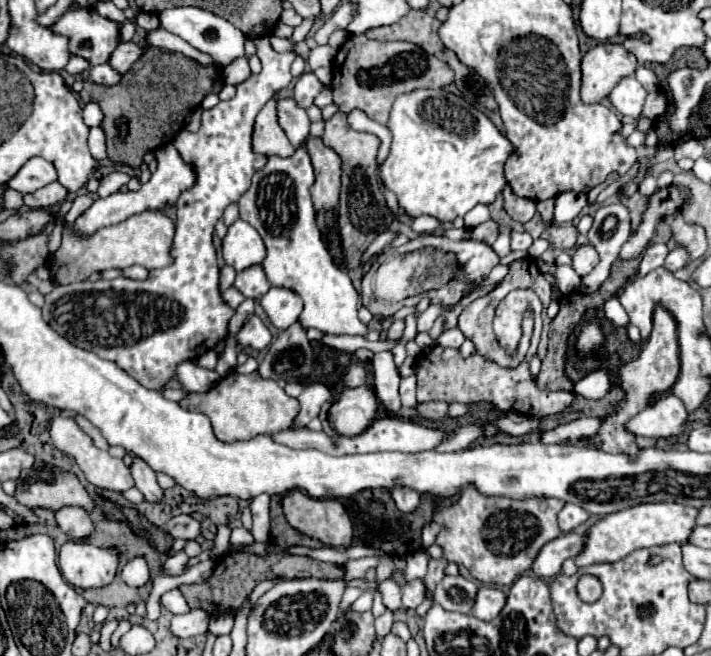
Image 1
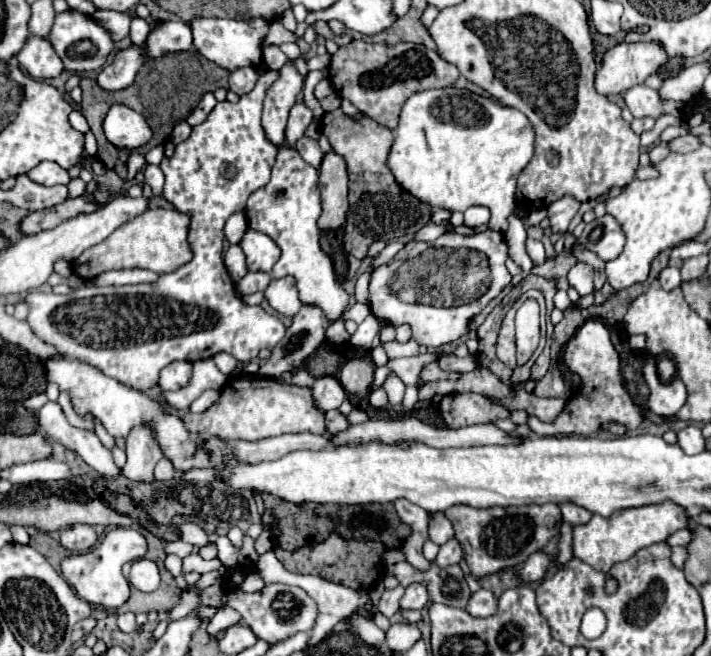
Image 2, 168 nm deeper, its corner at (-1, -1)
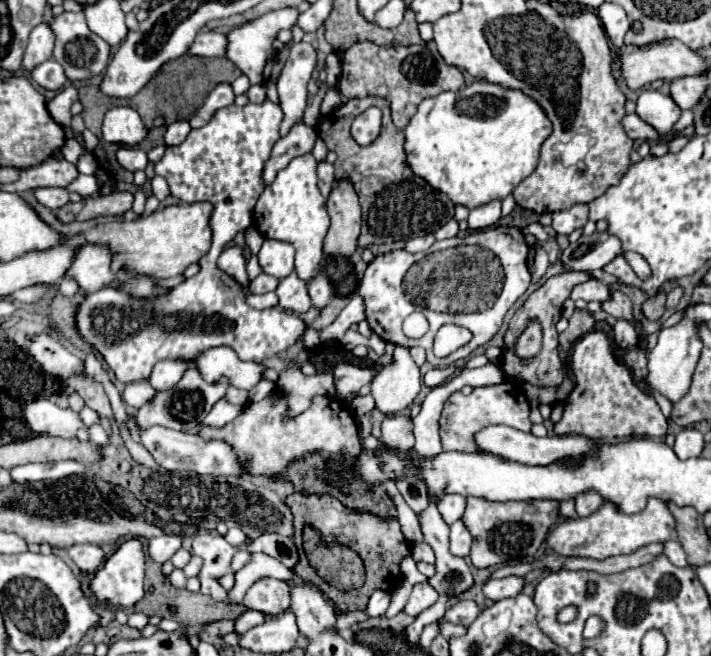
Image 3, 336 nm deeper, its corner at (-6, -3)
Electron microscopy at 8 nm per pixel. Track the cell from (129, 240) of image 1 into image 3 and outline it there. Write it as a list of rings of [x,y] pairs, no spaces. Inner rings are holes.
[[[210,202],[196,204],[176,204],[166,206],[164,210],[156,210],[148,216],[140,216],[132,222],[126,220],[110,220],[104,224],[96,224],[94,228],[84,230],[84,238],[94,244],[108,244],[114,252],[114,268],[128,266],[138,274],[148,274],[156,278],[170,278],[182,274],[190,264],[198,262],[212,244],[212,228],[208,226],[208,218],[212,216]]]

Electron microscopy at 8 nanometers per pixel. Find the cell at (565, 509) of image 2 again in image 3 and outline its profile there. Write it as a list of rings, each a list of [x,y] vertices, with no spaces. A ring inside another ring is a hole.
[[[594,490],[578,494],[576,496],[576,512],[578,516],[590,516],[592,512],[596,512],[602,506],[604,498],[600,498],[600,494],[596,494]]]

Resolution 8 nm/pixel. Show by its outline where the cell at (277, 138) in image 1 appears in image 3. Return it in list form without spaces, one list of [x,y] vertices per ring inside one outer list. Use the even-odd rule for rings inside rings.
[[[298,42],[290,48],[288,60],[278,78],[280,108],[284,120],[280,126],[280,136],[286,136],[290,128],[302,120],[302,112],[308,106],[308,80],[316,68],[316,50],[308,42]]]

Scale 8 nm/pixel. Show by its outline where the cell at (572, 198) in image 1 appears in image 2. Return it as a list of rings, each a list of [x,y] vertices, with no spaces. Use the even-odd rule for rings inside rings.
[[[563,196],[555,202],[551,202],[547,206],[547,214],[549,214],[549,220],[551,220],[551,230],[557,232],[557,234],[567,232],[571,220],[579,212],[579,208],[581,208],[581,202],[575,200],[573,196]]]

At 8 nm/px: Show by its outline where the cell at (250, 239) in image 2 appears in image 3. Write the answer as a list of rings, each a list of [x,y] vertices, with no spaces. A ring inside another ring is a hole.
[[[266,238],[258,260],[266,274],[272,274],[282,280],[294,272],[294,246],[288,242]]]

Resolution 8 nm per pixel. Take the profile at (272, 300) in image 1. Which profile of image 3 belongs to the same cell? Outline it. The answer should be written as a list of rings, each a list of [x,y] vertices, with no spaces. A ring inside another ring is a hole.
[[[292,272],[284,280],[280,280],[280,284],[276,288],[276,294],[280,298],[280,306],[284,310],[294,312],[294,314],[304,314],[312,306],[310,298],[308,298],[306,282],[300,280],[296,272]]]

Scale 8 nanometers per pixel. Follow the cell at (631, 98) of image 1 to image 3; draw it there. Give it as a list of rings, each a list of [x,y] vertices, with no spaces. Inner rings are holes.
[[[644,90],[636,102],[636,114],[656,128],[662,138],[666,138],[680,118],[680,108],[672,102],[668,94],[656,92],[656,90]]]

